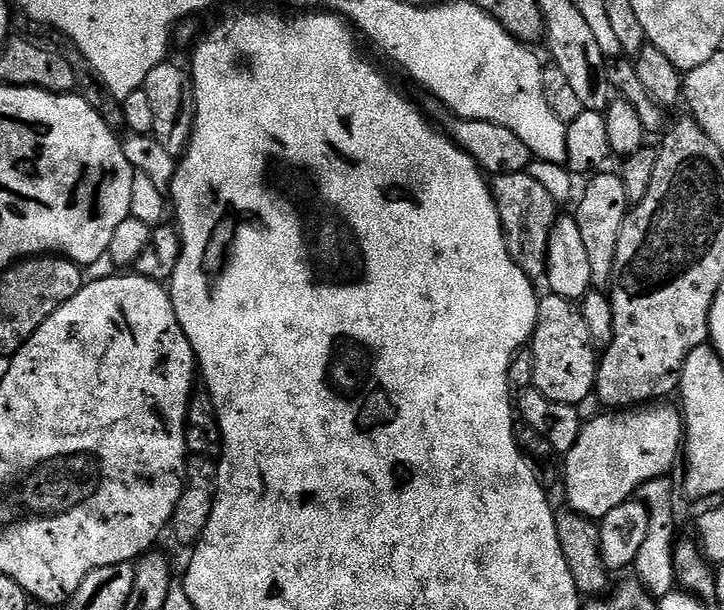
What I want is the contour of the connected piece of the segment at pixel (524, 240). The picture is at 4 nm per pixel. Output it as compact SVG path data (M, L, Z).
M527 170L495 177L490 187L494 202L498 206L502 230L512 261L519 266L522 274L528 276L529 280L539 281L539 276L541 279L548 270L550 234L558 219L556 200L550 198L550 193Z

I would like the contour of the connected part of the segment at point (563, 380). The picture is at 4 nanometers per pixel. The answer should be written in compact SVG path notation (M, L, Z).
M561 296L545 297L540 300L540 313L530 341L534 358L532 387L554 402L577 404L596 387L598 352L592 347L590 330L586 330L586 318L582 318L579 307Z

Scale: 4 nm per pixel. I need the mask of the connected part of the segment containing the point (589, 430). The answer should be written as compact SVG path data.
M668 402L655 406L640 406L635 410L608 410L585 423L578 434L578 442L563 457L562 484L568 495L567 507L593 522L603 521L604 515L622 506L637 495L640 484L647 480L667 477L682 456L682 441L685 439L685 421L679 407L671 408Z

